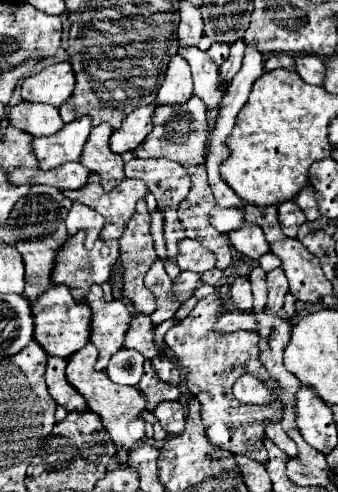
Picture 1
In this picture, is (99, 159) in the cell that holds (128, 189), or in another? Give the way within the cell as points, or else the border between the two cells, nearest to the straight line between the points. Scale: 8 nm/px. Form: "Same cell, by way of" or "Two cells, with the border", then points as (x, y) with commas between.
Two cells, with the border (90, 173), (95, 173), (99, 175), (101, 186), (107, 192), (114, 190), (117, 186), (119, 186), (119, 184), (121, 184), (121, 182), (126, 177)

